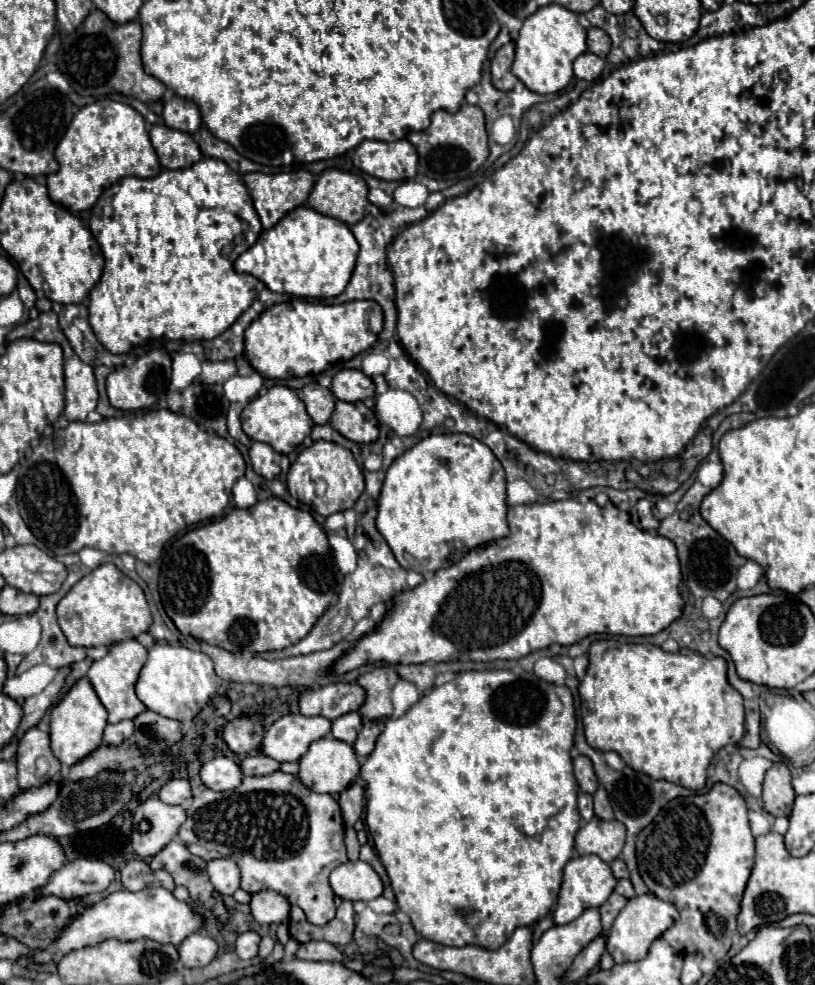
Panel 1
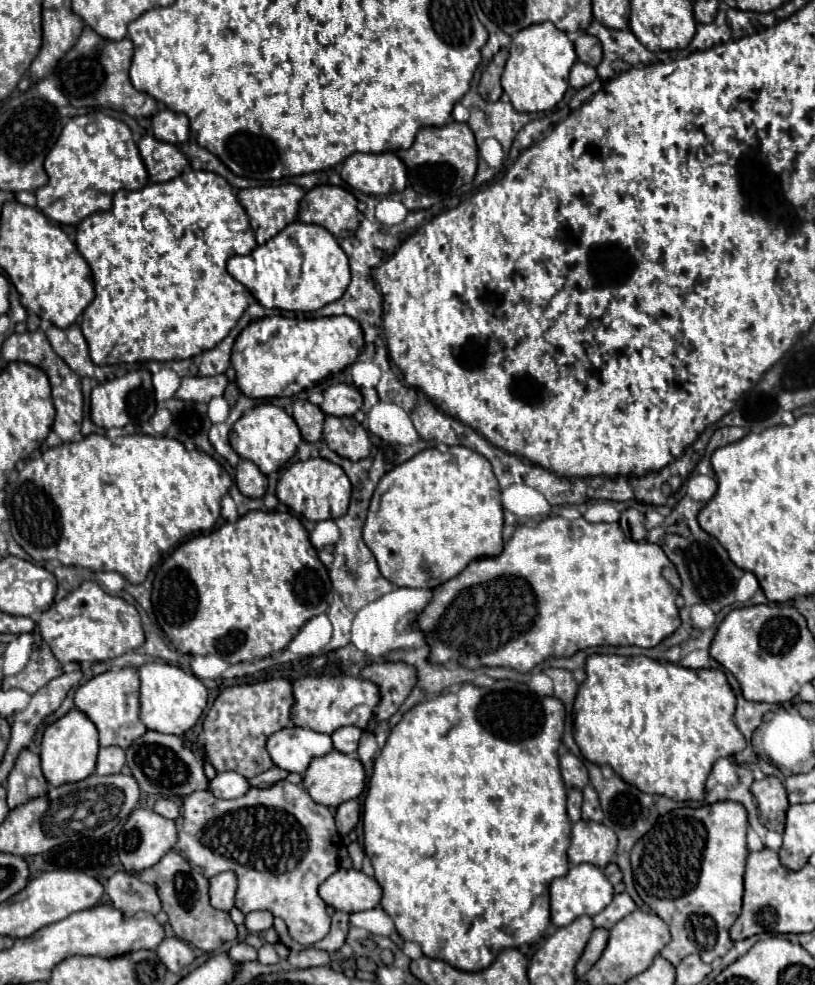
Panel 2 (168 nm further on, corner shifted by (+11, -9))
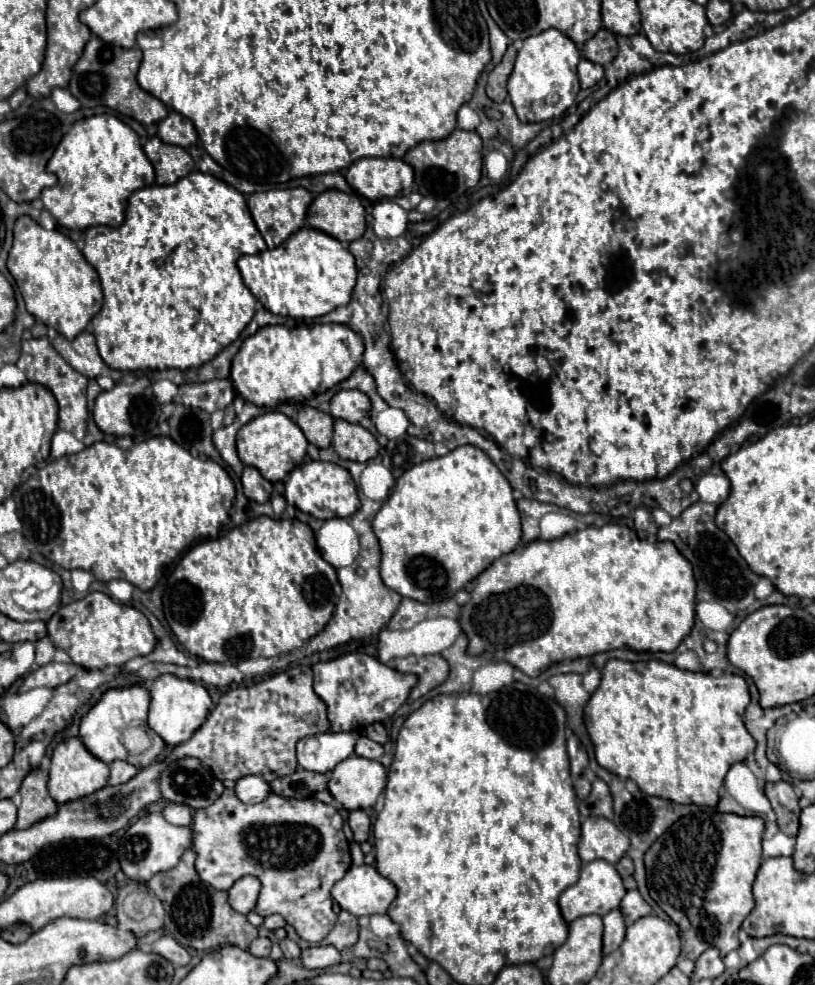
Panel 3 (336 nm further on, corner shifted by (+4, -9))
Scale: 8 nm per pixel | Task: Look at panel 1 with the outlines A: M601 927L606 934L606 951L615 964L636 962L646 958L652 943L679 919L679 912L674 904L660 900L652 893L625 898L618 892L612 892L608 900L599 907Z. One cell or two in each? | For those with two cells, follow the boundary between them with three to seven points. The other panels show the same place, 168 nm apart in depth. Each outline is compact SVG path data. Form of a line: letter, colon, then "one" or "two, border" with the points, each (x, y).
A: two, border (629, 899), (613, 919), (607, 934)

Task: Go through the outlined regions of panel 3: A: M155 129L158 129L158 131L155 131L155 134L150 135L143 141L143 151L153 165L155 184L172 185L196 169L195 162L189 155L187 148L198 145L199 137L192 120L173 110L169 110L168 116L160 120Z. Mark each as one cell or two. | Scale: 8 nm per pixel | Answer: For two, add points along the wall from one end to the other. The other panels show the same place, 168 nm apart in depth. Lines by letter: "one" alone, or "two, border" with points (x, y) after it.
A: two, border (155, 133), (164, 142), (186, 148)

